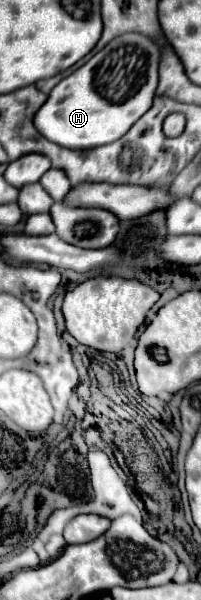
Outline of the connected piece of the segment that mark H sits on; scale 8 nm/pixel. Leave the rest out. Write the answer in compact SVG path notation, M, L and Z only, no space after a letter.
M138 33L120 35L50 91L34 123L46 139L68 149L108 145L120 139L152 107L158 67L160 45L154 39Z

